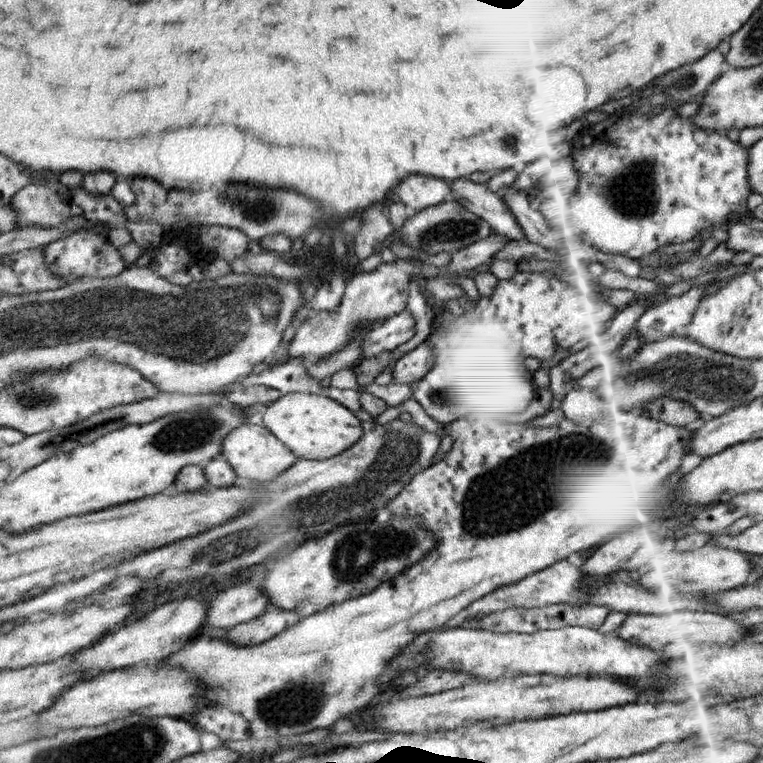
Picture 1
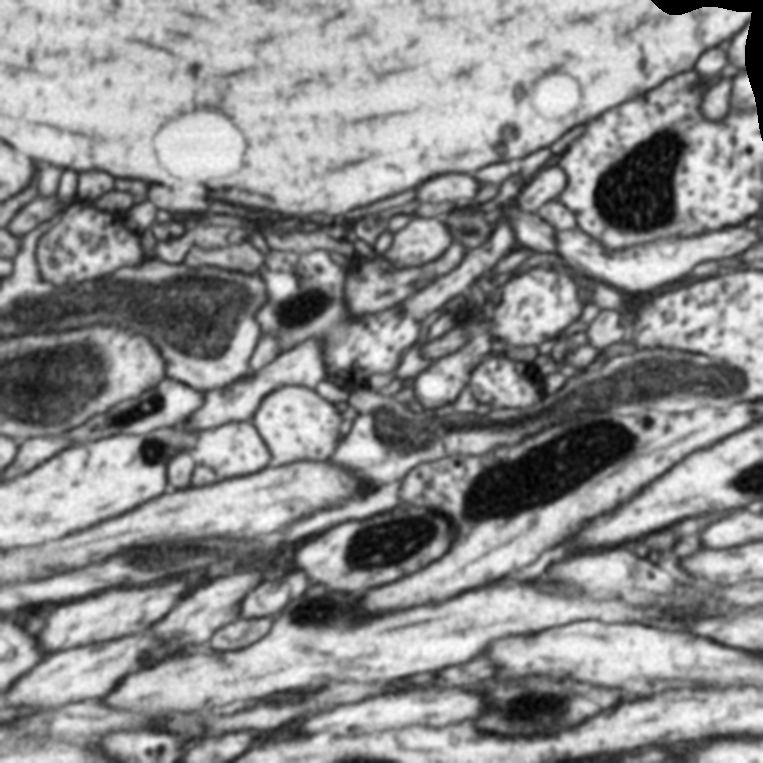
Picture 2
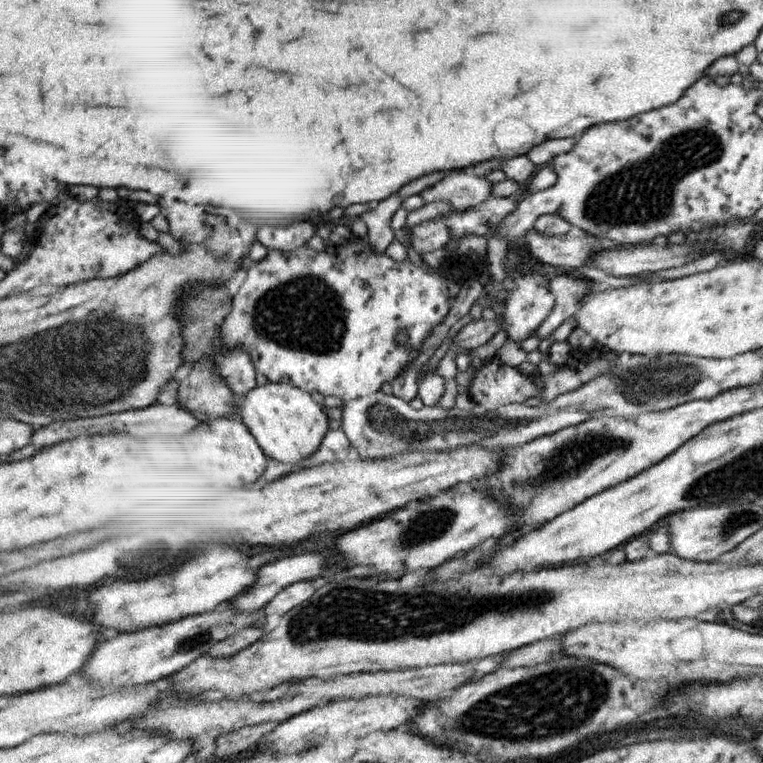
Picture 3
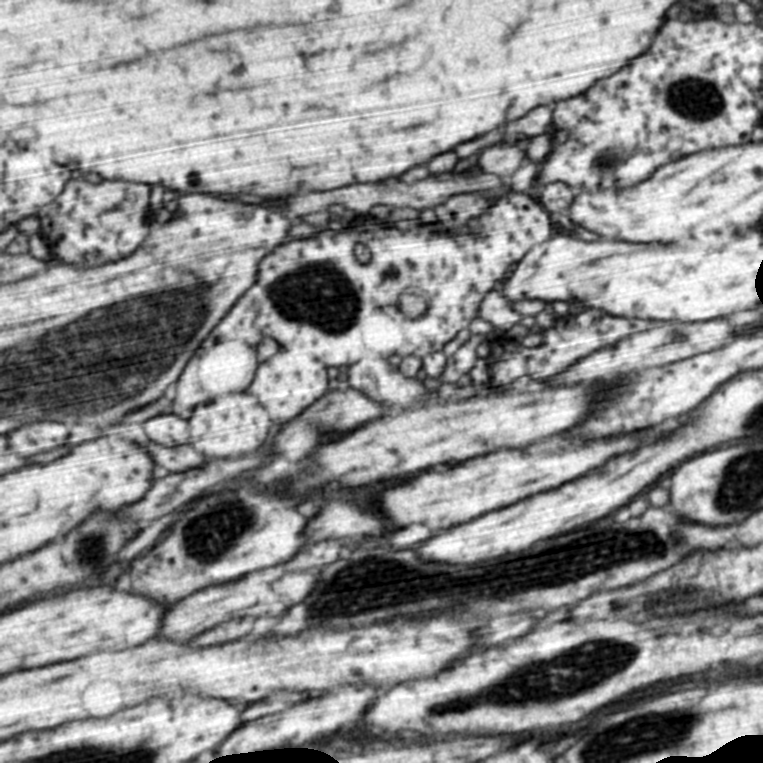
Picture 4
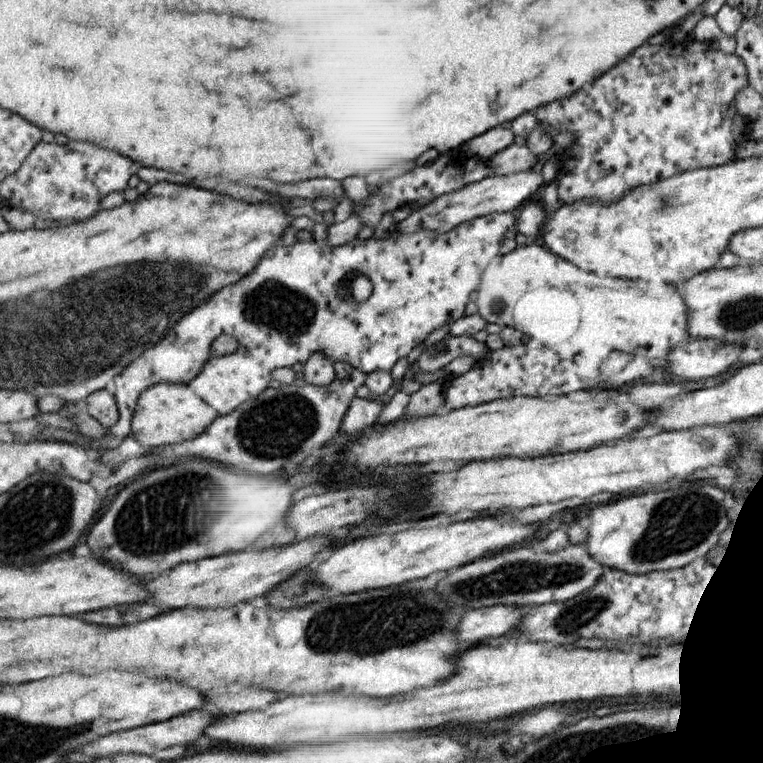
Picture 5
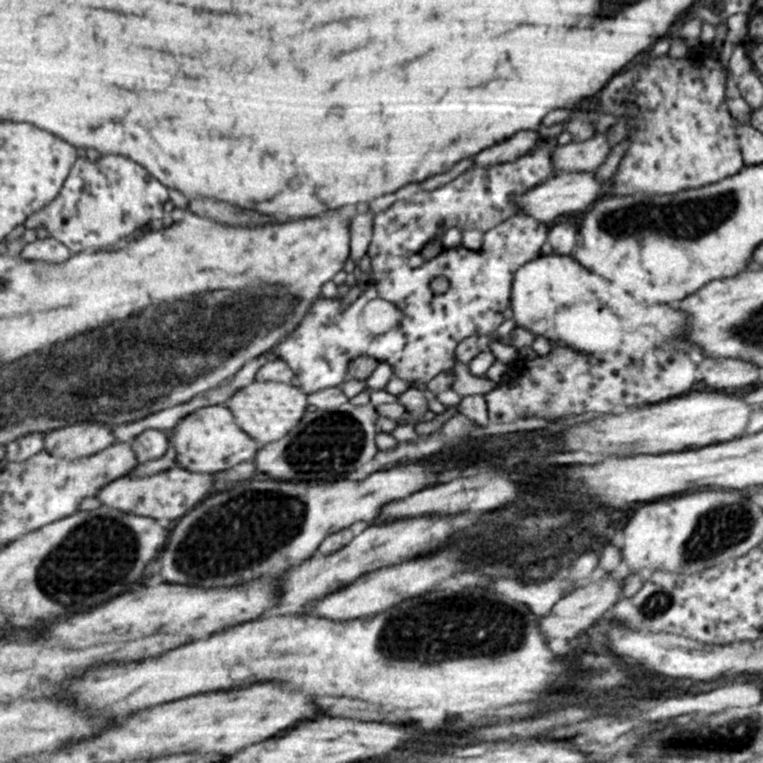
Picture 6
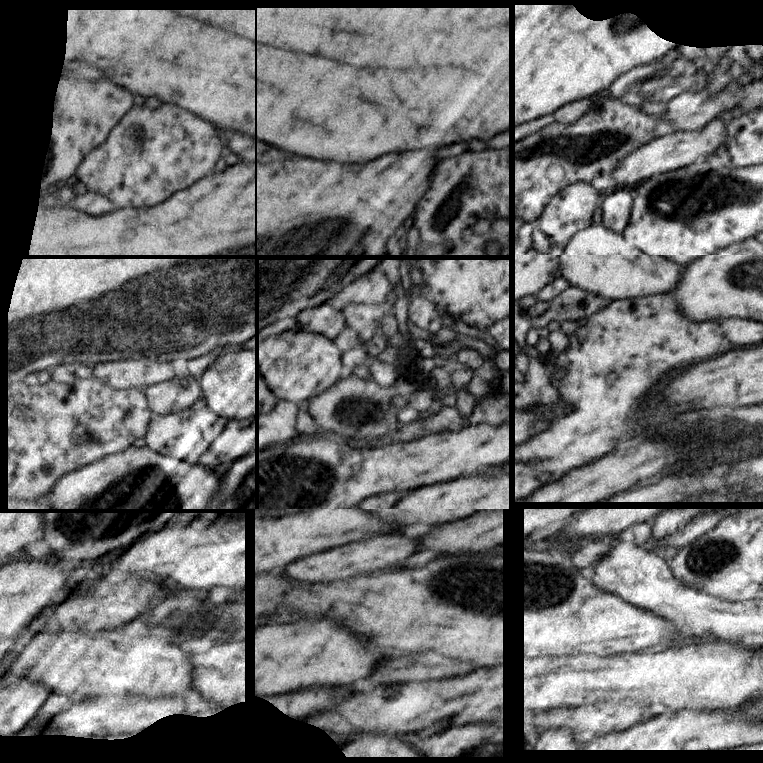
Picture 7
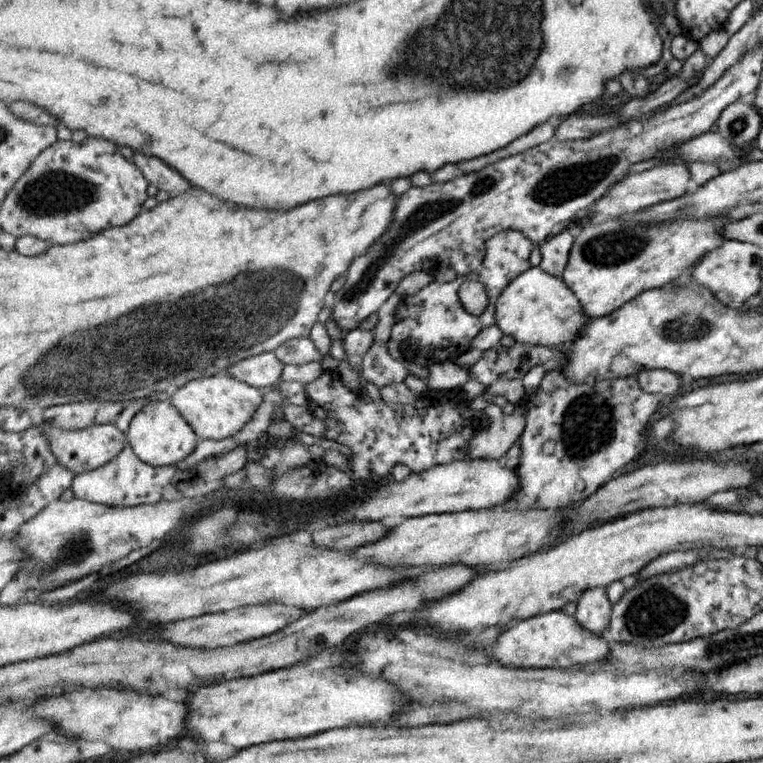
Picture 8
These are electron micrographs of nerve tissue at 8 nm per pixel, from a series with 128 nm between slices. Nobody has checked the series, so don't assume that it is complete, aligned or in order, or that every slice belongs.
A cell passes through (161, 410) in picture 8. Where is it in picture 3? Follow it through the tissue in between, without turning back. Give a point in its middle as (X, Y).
(227, 454)

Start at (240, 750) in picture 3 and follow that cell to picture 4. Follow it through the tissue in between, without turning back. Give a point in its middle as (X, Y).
(281, 700)

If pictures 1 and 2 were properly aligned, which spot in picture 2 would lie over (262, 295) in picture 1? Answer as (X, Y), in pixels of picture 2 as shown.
(257, 278)

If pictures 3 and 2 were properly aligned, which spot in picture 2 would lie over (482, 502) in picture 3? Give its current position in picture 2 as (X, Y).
(475, 506)

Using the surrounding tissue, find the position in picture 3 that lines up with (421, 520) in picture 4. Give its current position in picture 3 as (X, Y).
(414, 549)

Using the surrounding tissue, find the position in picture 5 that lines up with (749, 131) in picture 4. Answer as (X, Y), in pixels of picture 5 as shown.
(726, 171)

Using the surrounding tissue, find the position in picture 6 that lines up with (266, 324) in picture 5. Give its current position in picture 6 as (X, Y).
(305, 356)

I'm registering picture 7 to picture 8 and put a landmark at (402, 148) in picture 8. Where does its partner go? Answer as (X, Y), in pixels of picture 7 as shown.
(466, 100)

